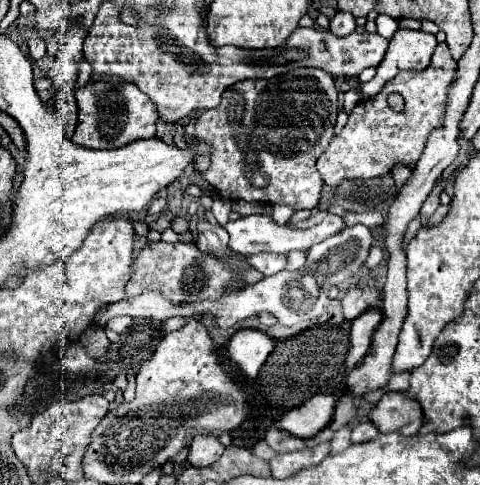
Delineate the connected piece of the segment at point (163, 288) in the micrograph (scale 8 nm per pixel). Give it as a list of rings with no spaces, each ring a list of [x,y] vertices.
[[[148,241],[138,257],[134,259],[134,273],[126,285],[126,299],[138,297],[146,291],[162,293],[164,299],[172,303],[194,303],[194,301],[216,301],[222,295],[222,289],[236,277],[236,273],[224,263],[198,251],[194,243],[166,243],[166,241]]]

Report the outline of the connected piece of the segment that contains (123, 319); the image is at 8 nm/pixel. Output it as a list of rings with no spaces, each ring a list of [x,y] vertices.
[[[119,316],[114,317],[108,321],[108,329],[112,329],[112,331],[116,331],[118,335],[122,335],[127,330],[129,330],[134,325],[134,318],[129,316]]]

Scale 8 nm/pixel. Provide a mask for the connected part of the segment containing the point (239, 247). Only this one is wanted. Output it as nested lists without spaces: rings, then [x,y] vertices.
[[[328,213],[328,217],[310,227],[310,229],[292,229],[292,227],[286,227],[286,225],[276,225],[276,221],[272,221],[270,217],[266,215],[248,215],[248,217],[240,217],[238,221],[228,221],[226,223],[226,231],[230,235],[230,249],[236,251],[238,255],[254,255],[254,253],[260,253],[260,251],[272,251],[272,253],[288,253],[288,251],[308,251],[312,245],[332,237],[334,233],[342,231],[344,229],[344,221],[334,215],[334,213]]]

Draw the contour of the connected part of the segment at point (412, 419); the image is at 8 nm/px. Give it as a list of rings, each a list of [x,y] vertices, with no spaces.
[[[386,391],[370,411],[370,421],[378,425],[382,433],[396,431],[402,435],[414,435],[424,425],[424,411],[420,403],[404,391]]]

